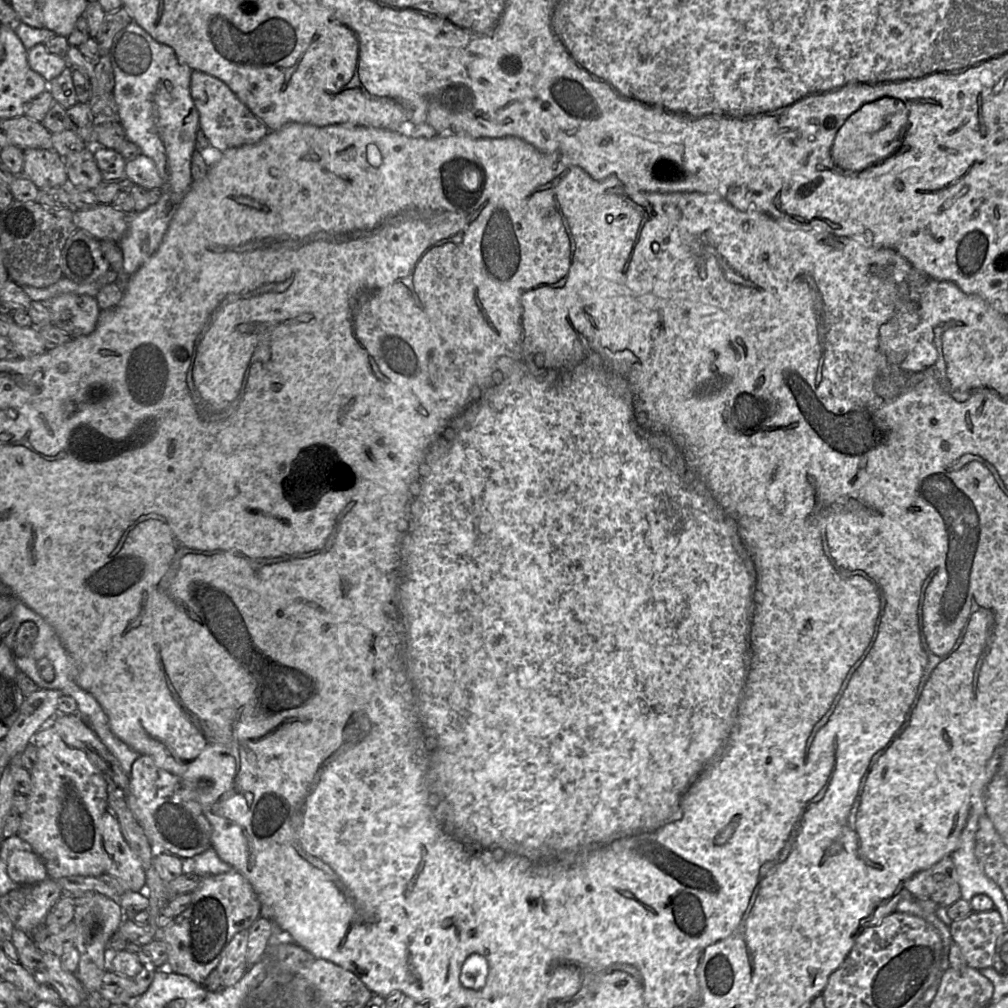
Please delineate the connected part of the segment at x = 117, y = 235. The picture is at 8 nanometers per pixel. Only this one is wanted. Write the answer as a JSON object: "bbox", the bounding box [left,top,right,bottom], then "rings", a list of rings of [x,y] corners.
{"bbox":[74,204,128,243],"rings":[[[98,204],[87,210],[75,210],[74,222],[78,229],[91,234],[96,239],[112,240],[117,243],[128,228],[128,215],[111,204]]]}

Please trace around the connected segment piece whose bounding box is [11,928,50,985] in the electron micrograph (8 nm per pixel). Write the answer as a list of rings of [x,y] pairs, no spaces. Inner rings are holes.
[[[14,928],[12,943],[19,955],[19,962],[42,984],[49,984],[49,974],[43,960],[43,953],[38,949],[30,934]]]

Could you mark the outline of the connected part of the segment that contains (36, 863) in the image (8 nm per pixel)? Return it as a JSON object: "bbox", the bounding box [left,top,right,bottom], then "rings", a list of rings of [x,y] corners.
{"bbox":[7,850,48,885],"rings":[[[14,850],[7,859],[9,877],[19,885],[32,885],[48,877],[42,859],[34,852]]]}

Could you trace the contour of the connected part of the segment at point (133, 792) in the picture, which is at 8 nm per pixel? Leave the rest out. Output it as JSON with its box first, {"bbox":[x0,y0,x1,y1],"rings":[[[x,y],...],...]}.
{"bbox":[126,755,212,858],"rings":[[[140,755],[132,765],[126,801],[135,819],[156,851],[171,853],[180,858],[198,855],[212,847],[212,826],[200,803],[200,794],[206,793],[207,780],[183,780],[158,767],[149,755]]]}

